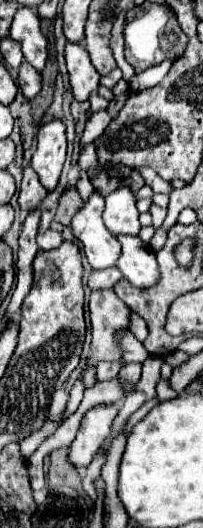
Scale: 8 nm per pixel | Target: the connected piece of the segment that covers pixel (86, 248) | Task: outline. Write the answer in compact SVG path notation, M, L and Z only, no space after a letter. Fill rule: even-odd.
M95 190L87 200L83 200L81 208L71 220L71 230L77 240L83 242L83 252L93 268L109 268L115 266L117 256L121 254L121 246L117 238L107 230L101 220L103 196Z

